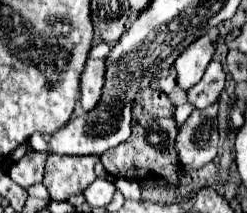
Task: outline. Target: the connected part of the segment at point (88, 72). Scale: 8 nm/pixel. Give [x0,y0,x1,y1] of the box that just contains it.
[81,59,105,111]

